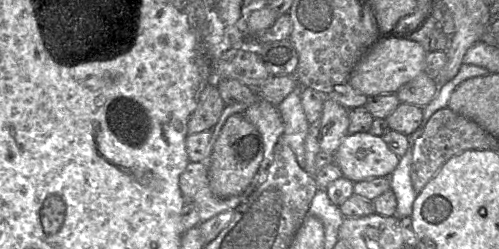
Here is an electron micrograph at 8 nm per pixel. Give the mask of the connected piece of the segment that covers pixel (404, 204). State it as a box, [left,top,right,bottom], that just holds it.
[389,147,418,218]

